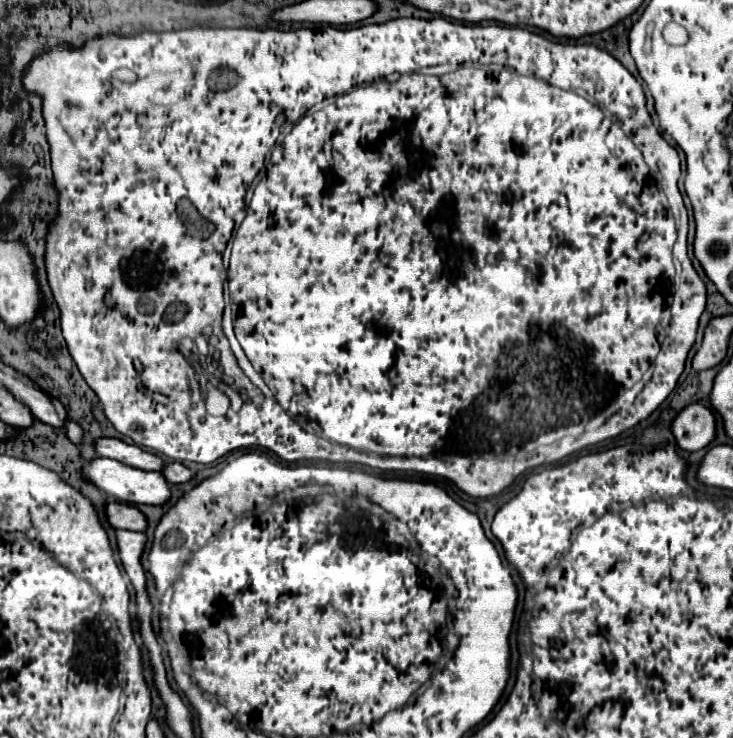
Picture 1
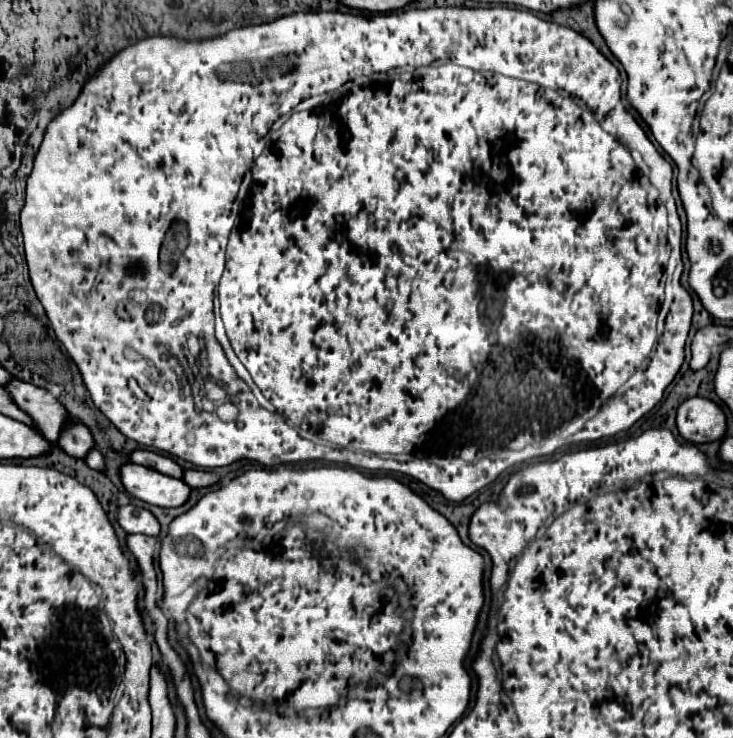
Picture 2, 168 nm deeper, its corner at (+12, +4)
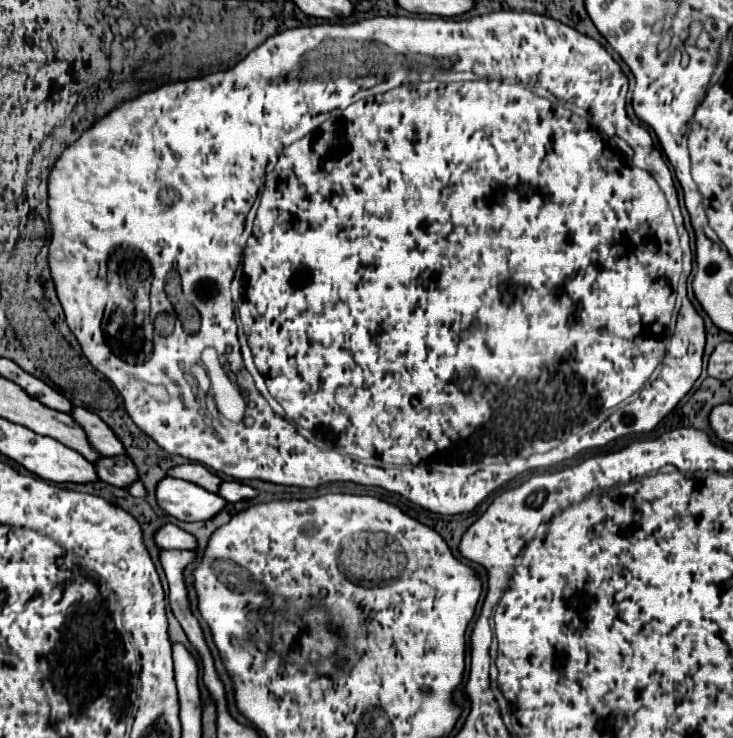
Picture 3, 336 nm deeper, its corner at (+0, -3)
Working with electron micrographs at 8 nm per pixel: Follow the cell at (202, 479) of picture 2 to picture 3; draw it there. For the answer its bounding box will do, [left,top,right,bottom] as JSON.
[218,480,258,502]

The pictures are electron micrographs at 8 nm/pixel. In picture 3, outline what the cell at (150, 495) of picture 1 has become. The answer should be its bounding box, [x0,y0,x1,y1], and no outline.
[156,478,226,522]

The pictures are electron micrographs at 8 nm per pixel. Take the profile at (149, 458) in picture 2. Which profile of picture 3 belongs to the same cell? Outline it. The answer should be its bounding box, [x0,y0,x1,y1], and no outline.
[168,464,222,492]

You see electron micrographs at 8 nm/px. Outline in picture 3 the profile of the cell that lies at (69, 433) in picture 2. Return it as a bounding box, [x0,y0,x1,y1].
[96,456,140,488]

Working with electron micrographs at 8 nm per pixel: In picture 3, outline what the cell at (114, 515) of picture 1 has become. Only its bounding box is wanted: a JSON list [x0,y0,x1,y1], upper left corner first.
[156,524,198,550]

